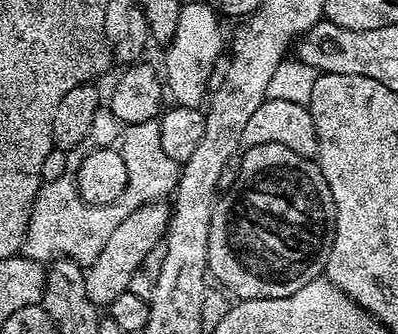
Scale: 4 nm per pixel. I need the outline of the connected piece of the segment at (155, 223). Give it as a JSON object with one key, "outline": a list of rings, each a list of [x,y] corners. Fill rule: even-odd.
{"outline":[[[166,201],[148,202],[143,206],[135,207],[110,233],[101,252],[98,253],[97,260],[91,262],[85,272],[86,294],[92,303],[98,306],[109,306],[121,292],[127,290],[133,272],[140,267],[150,249],[166,237],[171,211]]]}

